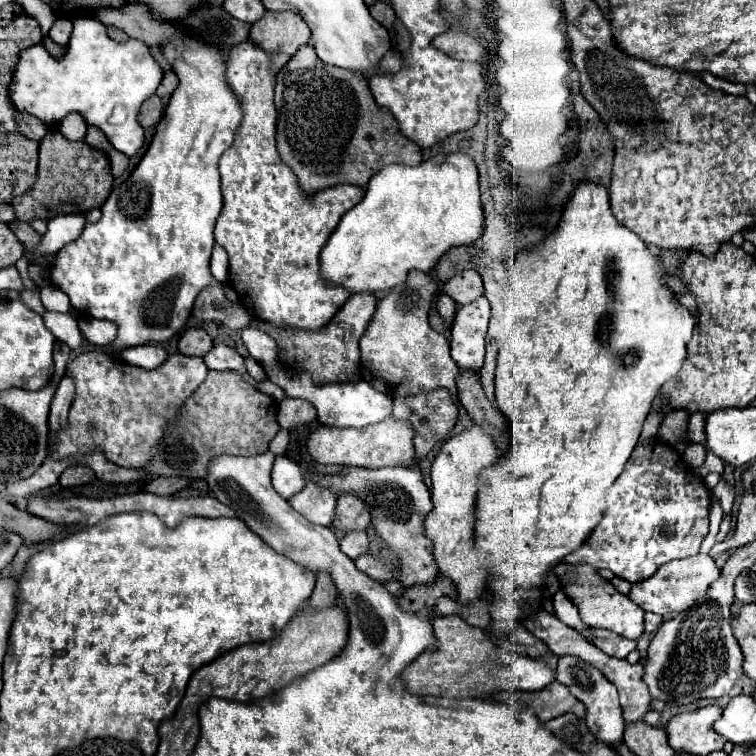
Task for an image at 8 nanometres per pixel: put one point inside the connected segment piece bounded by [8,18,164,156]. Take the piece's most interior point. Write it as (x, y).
(106, 82)

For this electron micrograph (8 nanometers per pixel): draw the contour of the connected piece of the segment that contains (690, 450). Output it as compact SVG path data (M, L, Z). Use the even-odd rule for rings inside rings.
M688 444L686 452L684 452L684 462L690 466L690 468L698 468L704 464L704 458L706 458L706 448L702 444Z

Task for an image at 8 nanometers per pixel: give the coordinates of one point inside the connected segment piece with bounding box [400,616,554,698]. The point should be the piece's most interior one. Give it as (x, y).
(464, 664)

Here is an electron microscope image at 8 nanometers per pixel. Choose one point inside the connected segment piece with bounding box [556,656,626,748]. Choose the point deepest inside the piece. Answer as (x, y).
(604, 718)

